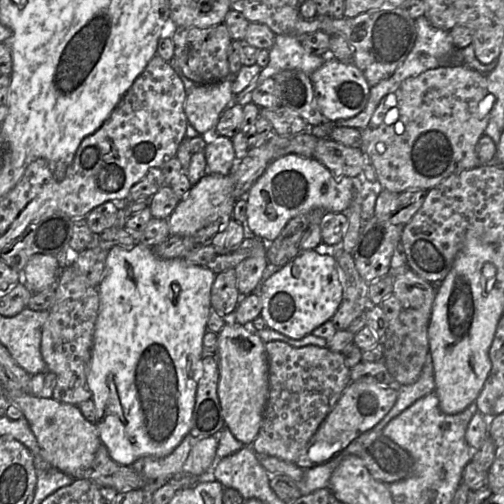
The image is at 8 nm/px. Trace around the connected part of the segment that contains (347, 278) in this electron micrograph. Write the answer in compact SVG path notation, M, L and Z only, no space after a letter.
M333 246L334 255L342 277L343 299L332 317L337 330L347 330L351 323L369 308L369 283L356 269L352 253L345 252L341 246Z

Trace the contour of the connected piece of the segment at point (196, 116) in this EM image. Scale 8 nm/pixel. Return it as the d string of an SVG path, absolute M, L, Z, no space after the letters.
M228 76L221 81L196 84L187 93L184 106L187 121L199 134L216 127L228 102L233 98L231 85Z

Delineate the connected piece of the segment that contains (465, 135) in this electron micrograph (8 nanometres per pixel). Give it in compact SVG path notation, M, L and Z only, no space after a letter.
M465 64L440 66L435 69L424 71L418 76L405 79L394 93L388 94L381 100L368 126L361 130L362 146L360 149L365 153L367 161L374 166L377 180L384 190L394 193L402 193L413 189L429 190L452 174L483 165L477 157L476 145L487 127L494 102L493 95L488 91L486 75L487 74L480 73Z

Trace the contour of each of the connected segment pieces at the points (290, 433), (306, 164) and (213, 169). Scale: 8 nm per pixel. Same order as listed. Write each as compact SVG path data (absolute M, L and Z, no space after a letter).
M270 341L265 343L265 350L269 368L269 396L259 433L251 447L255 454L265 454L295 462L299 452L318 430L351 382L351 368L345 364L341 352L333 352L328 347L314 345L293 347L283 341Z
M287 154L273 160L247 192L247 226L255 237L271 243L292 218L314 208L345 213L353 196L353 178L334 175L314 158Z
M213 133L213 136L214 140L204 150L207 174L229 175L237 163L232 140L217 133Z

